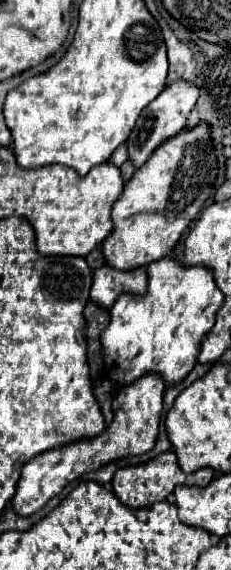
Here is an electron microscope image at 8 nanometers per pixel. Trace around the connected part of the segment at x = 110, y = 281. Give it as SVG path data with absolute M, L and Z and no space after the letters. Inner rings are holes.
M103 265L93 271L91 301L109 309L123 291L137 291L137 293L147 291L147 281L149 281L147 271L143 267L121 271Z

